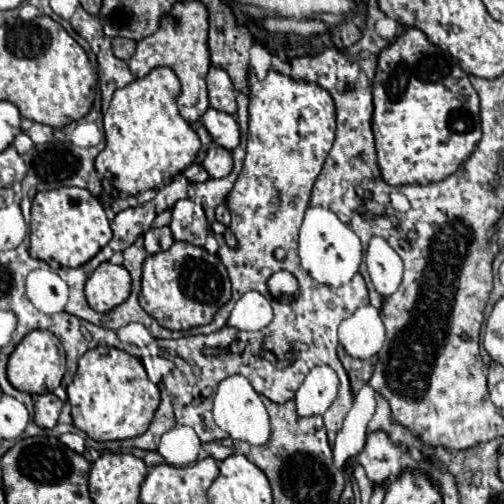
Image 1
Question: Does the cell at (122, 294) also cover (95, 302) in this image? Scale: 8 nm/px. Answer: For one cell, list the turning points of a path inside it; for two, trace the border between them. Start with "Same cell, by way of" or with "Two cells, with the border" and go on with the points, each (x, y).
Same cell, by way of (109, 300), (100, 297)

